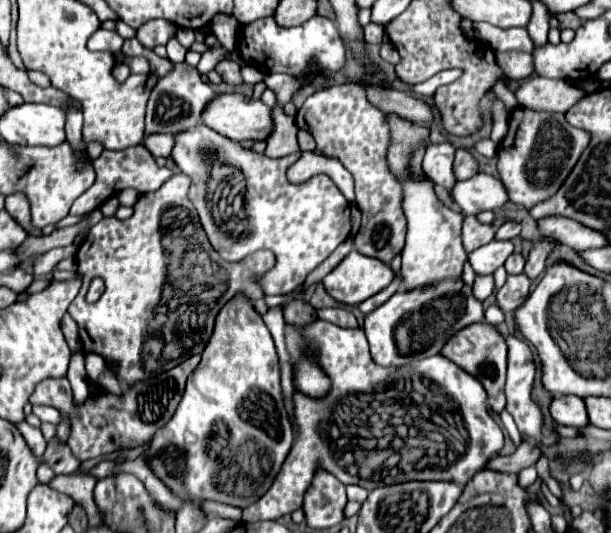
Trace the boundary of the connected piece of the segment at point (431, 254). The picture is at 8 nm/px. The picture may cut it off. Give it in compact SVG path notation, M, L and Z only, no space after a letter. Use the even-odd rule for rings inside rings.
M406 177L404 185L404 215L408 219L406 247L402 251L402 291L412 291L414 287L428 287L444 279L462 279L464 263L468 253L462 247L462 215L450 211L432 191L426 181L412 181Z

